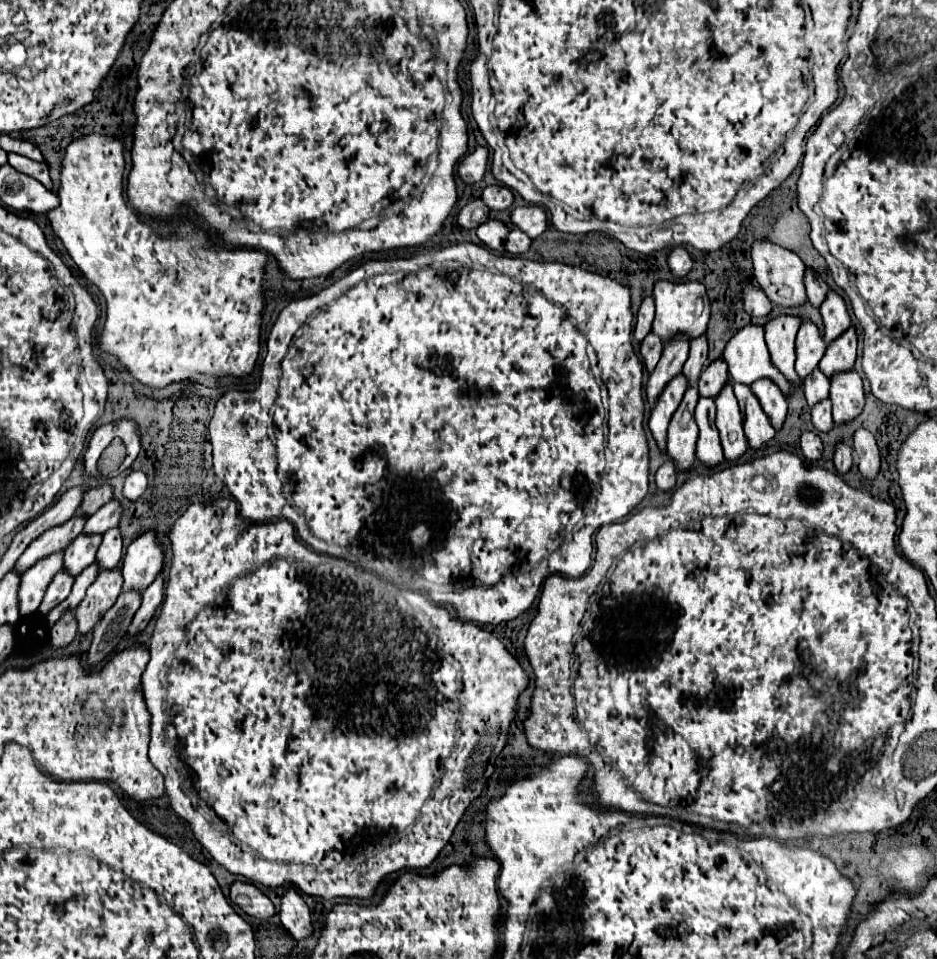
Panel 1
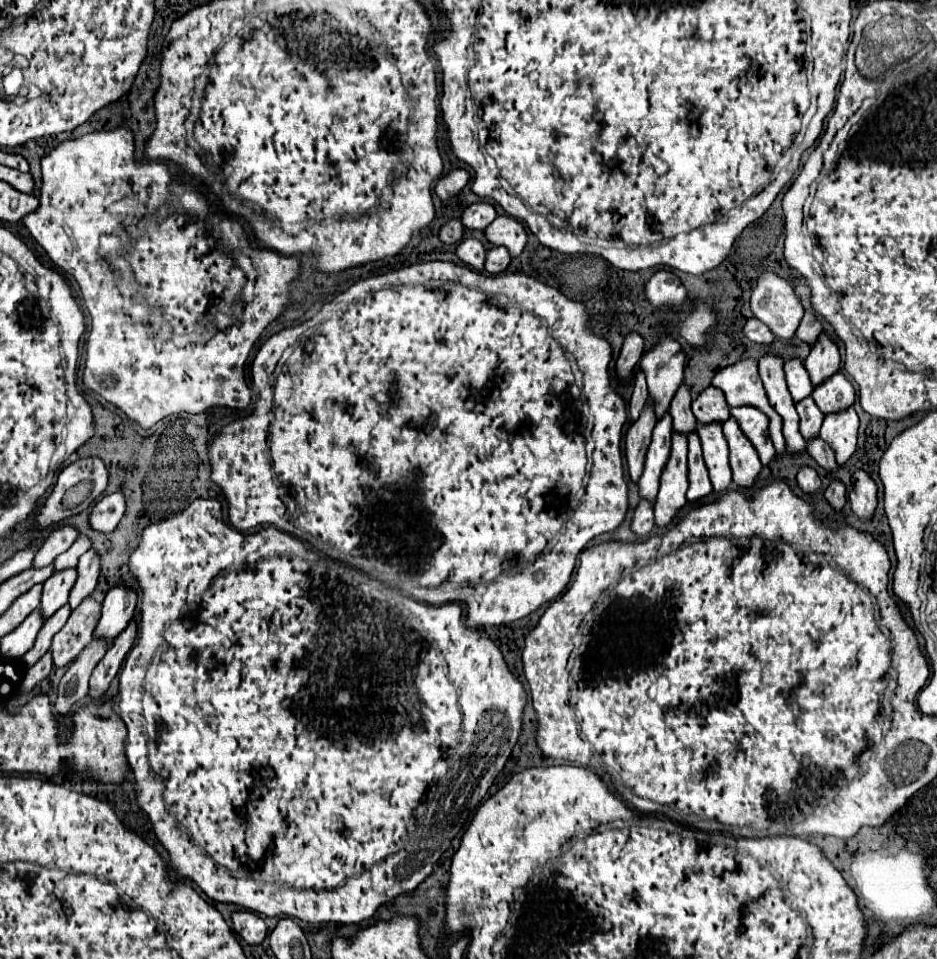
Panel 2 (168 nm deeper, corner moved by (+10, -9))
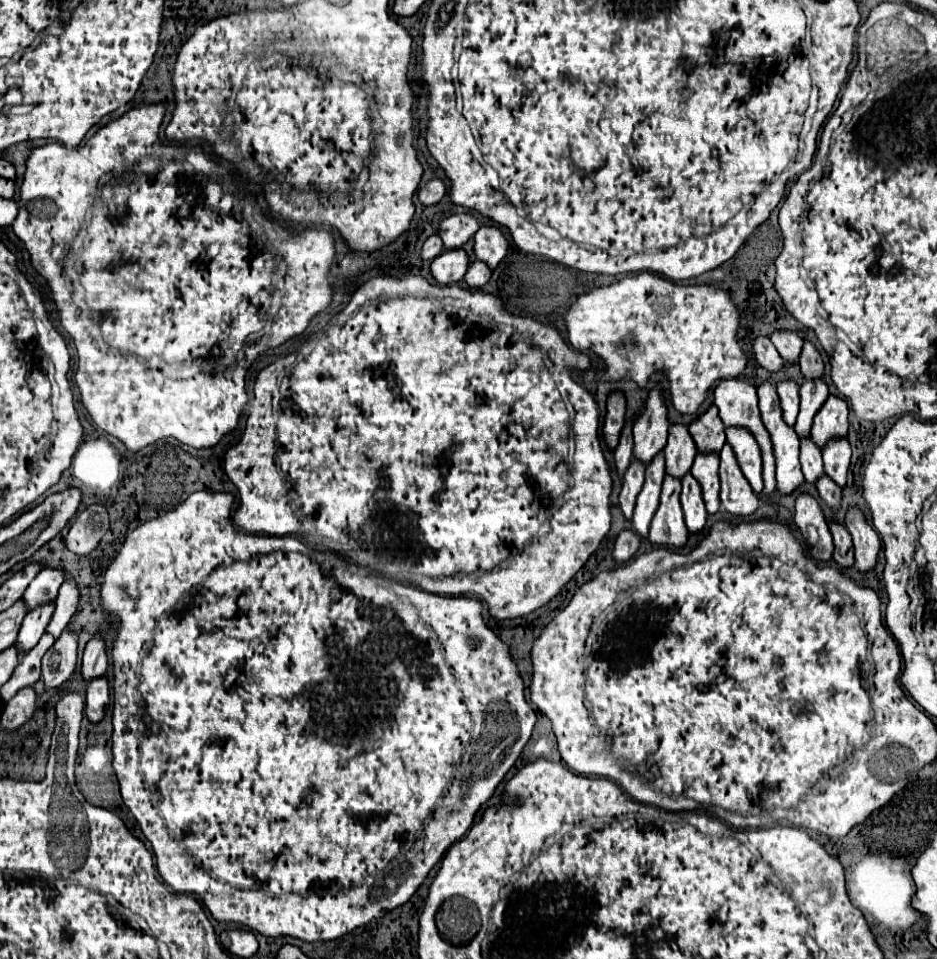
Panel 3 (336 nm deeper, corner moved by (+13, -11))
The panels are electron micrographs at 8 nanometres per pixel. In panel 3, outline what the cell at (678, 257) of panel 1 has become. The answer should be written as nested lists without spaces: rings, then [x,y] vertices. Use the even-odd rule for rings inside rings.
[[[654,273],[626,277],[608,287],[598,287],[580,295],[564,315],[570,345],[576,351],[592,351],[602,357],[606,361],[606,379],[618,381],[628,375],[640,387],[646,387],[646,381],[654,373],[662,373],[662,379],[666,379],[668,385],[670,401],[680,413],[696,413],[710,387],[714,387],[720,379],[738,377],[746,367],[744,353],[736,341],[738,319],[740,313],[726,291],[706,285],[676,285]]]

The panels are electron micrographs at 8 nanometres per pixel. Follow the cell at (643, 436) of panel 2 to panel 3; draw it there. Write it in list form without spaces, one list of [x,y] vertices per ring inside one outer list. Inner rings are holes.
[[[632,459],[630,467],[626,469],[626,473],[622,477],[622,491],[620,491],[620,507],[622,507],[622,513],[626,519],[632,517],[634,501],[642,489],[642,481],[644,481],[644,463]]]

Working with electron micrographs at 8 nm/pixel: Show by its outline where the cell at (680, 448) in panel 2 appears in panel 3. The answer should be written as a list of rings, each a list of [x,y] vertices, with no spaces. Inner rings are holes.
[[[672,475],[664,477],[660,507],[650,523],[648,539],[654,545],[668,545],[668,547],[682,547],[688,539],[688,529],[684,523],[682,507],[680,507],[678,477],[672,477]]]

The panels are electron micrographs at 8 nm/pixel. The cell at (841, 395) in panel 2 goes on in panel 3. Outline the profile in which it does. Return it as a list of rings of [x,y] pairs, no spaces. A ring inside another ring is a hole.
[[[830,395],[826,405],[816,413],[812,423],[812,437],[816,445],[824,445],[830,437],[840,437],[848,433],[848,403],[842,397]]]

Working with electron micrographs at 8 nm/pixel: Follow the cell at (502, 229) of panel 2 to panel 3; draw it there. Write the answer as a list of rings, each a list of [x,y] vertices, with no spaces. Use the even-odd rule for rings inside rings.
[[[484,225],[474,235],[474,253],[476,259],[486,261],[490,269],[496,269],[498,263],[508,255],[508,239],[500,227]]]

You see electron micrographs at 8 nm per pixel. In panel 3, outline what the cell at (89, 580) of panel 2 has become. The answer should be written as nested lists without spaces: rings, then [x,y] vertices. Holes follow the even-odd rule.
[[[66,579],[60,587],[60,593],[56,597],[56,611],[52,615],[50,625],[46,627],[48,633],[52,633],[54,637],[58,637],[66,625],[70,623],[72,615],[78,609],[78,601],[80,601],[80,591],[78,591],[78,583],[74,579]]]

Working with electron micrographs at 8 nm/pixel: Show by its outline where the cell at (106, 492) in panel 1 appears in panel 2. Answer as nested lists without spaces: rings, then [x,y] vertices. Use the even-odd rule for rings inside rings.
[[[73,527],[55,529],[49,535],[49,539],[45,539],[45,543],[41,545],[41,549],[37,551],[31,567],[47,567],[47,565],[51,565],[53,559],[57,555],[61,555],[63,551],[67,551],[75,539],[77,539],[77,531]]]

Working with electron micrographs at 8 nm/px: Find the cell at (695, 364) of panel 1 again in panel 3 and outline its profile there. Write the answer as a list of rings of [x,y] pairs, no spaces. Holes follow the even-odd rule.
[[[682,423],[670,425],[670,435],[664,447],[664,455],[666,455],[666,473],[682,477],[690,469],[696,455],[696,445],[686,425]]]

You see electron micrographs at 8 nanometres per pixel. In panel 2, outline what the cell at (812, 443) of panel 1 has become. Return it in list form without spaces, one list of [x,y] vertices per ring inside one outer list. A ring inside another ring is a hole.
[[[803,467],[803,469],[797,473],[797,483],[799,483],[801,491],[803,491],[803,493],[809,493],[809,495],[817,493],[819,487],[821,487],[821,479],[819,479],[817,473],[815,473],[813,469],[809,469],[809,467]]]

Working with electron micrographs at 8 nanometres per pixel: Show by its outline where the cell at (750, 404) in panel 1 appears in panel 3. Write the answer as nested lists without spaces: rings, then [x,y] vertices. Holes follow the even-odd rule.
[[[730,443],[720,451],[720,483],[720,501],[730,515],[752,515],[758,509],[758,495],[742,475]]]

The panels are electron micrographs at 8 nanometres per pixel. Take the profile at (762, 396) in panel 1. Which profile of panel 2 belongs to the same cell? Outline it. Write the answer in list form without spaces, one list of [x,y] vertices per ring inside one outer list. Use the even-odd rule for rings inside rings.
[[[733,407],[731,415],[737,419],[745,437],[753,443],[761,463],[769,465],[771,459],[775,457],[775,449],[769,439],[769,433],[767,433],[769,419],[755,407]]]

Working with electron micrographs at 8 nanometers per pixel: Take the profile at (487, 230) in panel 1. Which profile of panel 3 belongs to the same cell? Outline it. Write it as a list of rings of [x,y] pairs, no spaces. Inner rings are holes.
[[[450,249],[450,251],[444,251],[442,255],[438,255],[432,261],[430,269],[432,269],[432,277],[436,283],[450,285],[450,283],[462,281],[468,267],[470,267],[468,253],[464,249]]]

